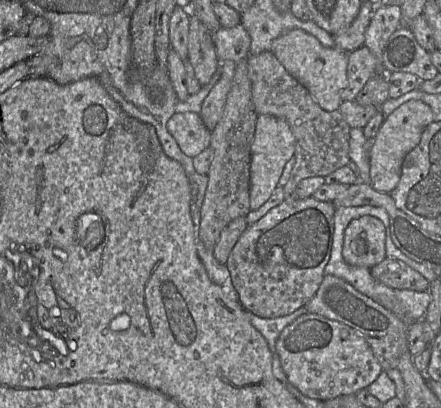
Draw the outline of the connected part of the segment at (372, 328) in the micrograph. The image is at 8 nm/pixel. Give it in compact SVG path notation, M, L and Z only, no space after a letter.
M325 275L316 294L304 308L309 313L335 320L360 333L368 342L384 371L396 369L402 355L409 351L407 339L409 325L341 278Z

